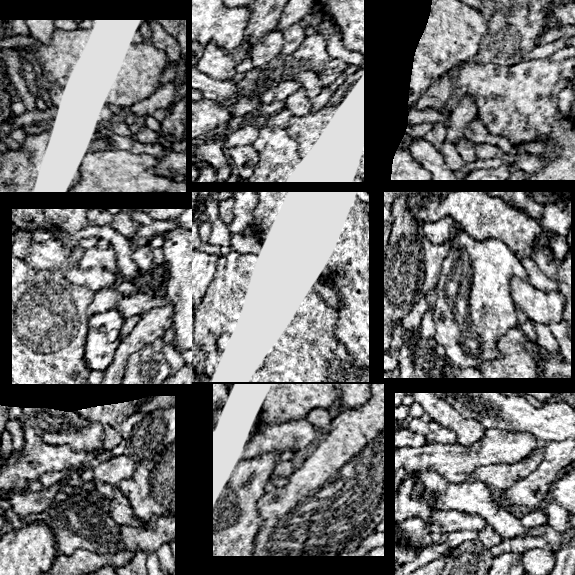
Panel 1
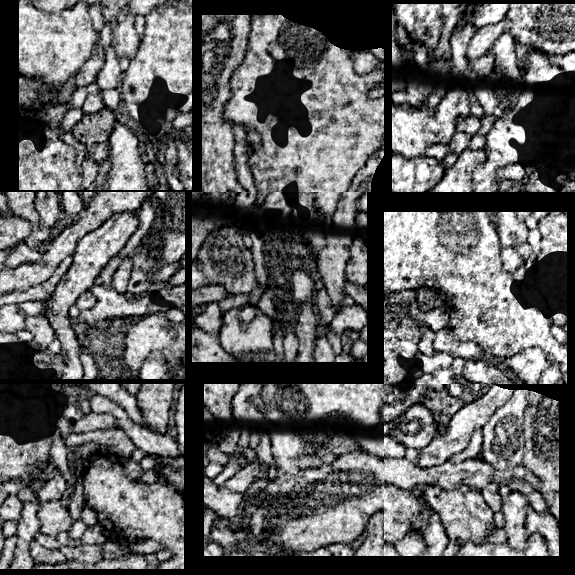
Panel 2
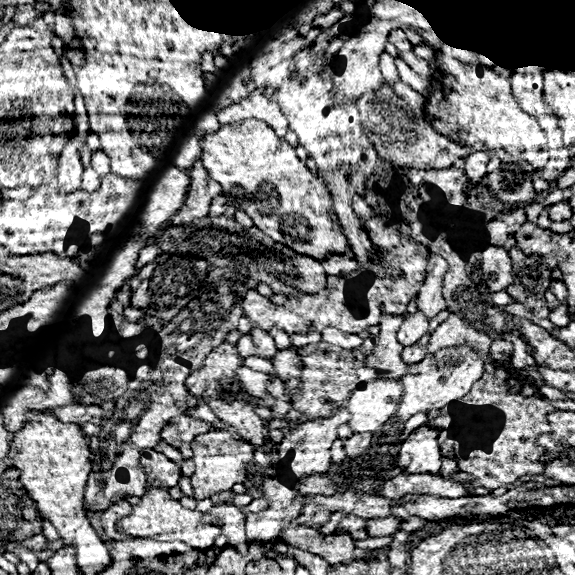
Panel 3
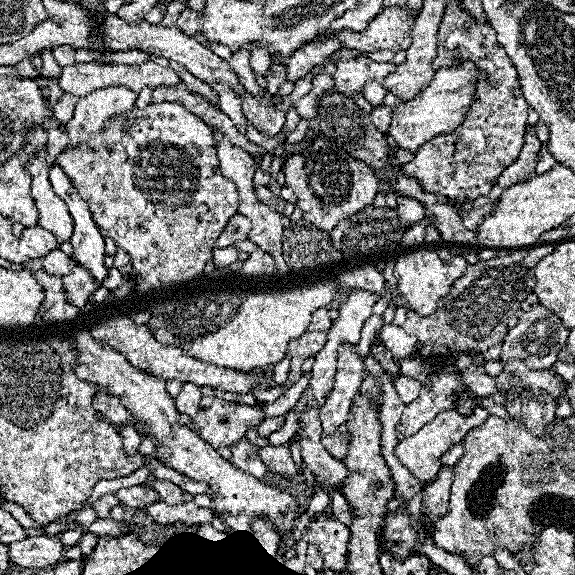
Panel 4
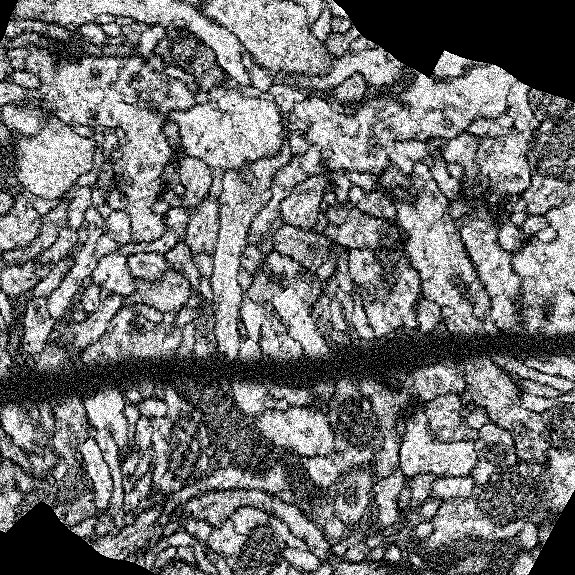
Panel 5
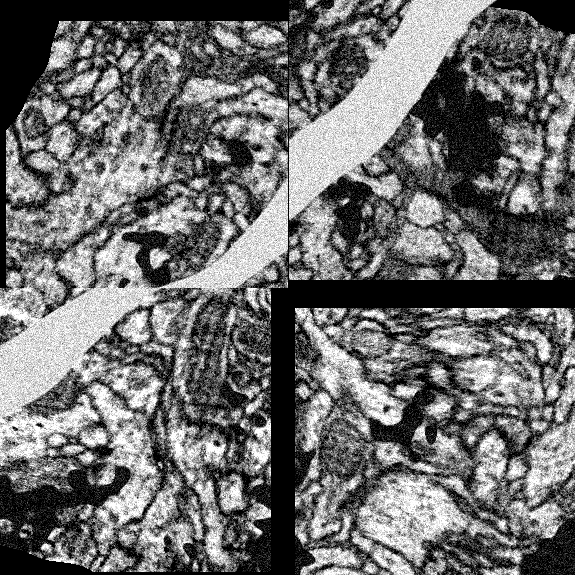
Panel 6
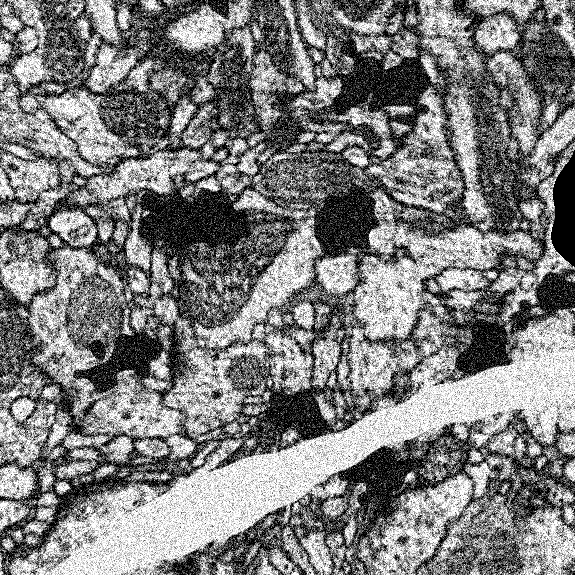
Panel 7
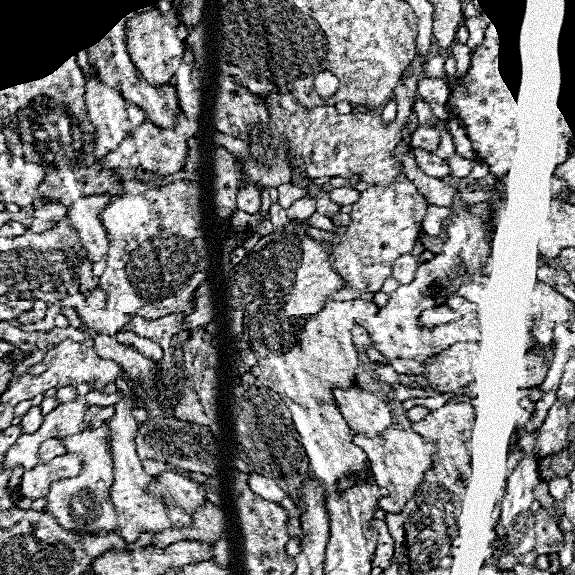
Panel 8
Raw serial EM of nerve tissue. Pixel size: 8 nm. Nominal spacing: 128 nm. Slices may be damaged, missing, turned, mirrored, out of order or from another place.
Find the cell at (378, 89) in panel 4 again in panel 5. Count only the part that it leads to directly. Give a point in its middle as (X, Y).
(550, 364)

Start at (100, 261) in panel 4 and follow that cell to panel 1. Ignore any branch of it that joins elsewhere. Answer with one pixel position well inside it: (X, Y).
(98, 355)

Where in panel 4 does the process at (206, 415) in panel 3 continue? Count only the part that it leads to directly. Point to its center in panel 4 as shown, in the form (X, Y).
(217, 422)

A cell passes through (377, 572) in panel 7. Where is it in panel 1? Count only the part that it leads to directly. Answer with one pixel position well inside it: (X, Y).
(519, 102)

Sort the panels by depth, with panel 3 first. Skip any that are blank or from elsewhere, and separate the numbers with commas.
3, 6, 5, 2, 1, 7, 8, 4

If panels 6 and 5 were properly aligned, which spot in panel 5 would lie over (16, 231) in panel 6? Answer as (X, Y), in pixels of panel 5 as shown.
(519, 376)

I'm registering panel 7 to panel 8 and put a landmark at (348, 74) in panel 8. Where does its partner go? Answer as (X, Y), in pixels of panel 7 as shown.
(27, 414)

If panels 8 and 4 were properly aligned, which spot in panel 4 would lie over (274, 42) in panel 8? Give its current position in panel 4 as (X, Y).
(23, 372)

